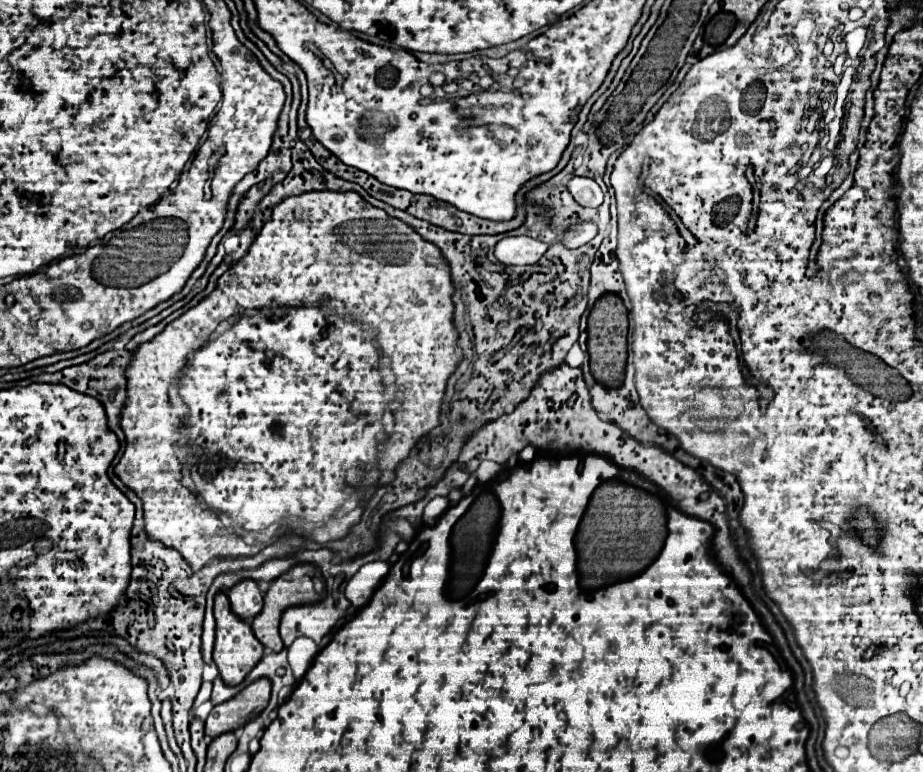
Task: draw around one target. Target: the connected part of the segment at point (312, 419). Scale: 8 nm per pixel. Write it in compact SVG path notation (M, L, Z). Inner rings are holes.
M322 190L322 192L304 192L304 194L300 194L300 196L290 196L290 198L284 198L284 200L282 200L282 202L280 202L280 204L276 204L276 206L274 206L274 210L272 210L272 216L270 216L270 220L268 220L268 222L266 222L266 224L264 224L264 226L262 226L262 230L260 230L260 234L258 234L258 236L256 236L256 240L254 240L254 242L252 242L252 246L250 246L250 248L248 248L248 252L246 252L246 256L244 256L244 258L240 258L240 260L238 260L238 262L236 262L236 264L234 264L234 266L232 266L232 268L230 268L230 270L226 270L226 272L224 272L224 274L222 274L222 276L220 276L220 278L218 278L218 282L216 282L216 288L214 288L214 290L212 290L212 292L210 292L210 294L208 294L208 296L206 296L206 298L204 298L204 300L202 300L202 302L198 302L198 304L196 304L196 306L194 306L194 308L190 308L190 310L188 310L188 312L184 312L184 314L182 314L182 316L180 316L180 318L176 318L176 320L174 320L174 322L172 322L172 324L168 324L168 326L166 326L166 328L164 328L164 330L162 330L162 332L160 332L160 334L158 334L158 336L154 336L154 338L152 338L152 340L150 340L150 342L146 342L146 344L140 344L140 346L138 346L138 348L136 348L136 350L134 350L134 354L132 354L132 360L130 360L130 364L128 364L128 370L126 370L126 372L124 372L124 376L126 376L126 382L128 382L128 384L126 384L126 402L124 402L124 410L122 410L122 414L120 414L120 428L122 428L122 430L124 430L124 436L126 436L126 448L124 448L124 454L122 454L122 458L120 458L120 462L118 462L118 466L116 466L116 468L114 468L114 472L116 472L116 474L118 474L118 478L120 478L120 480L122 480L122 482L124 482L124 484L126 484L126 486L128 486L128 488L130 488L130 490L132 490L132 492L134 492L134 494L136 494L136 496L138 496L138 498L140 498L140 500L142 500L142 508L144 508L144 532L146 532L146 536L148 536L148 538L152 538L152 540L156 540L156 542L162 542L162 544L164 544L164 546L168 546L168 548L174 548L174 550L178 550L178 552L180 552L180 554L182 554L182 556L184 556L184 560L186 560L186 562L188 562L188 564L190 564L190 566L192 566L192 570L194 570L194 572L198 572L198 570L200 570L200 568L204 568L204 566L206 566L206 564L210 564L210 562L212 562L212 560L214 560L214 558L222 558L222 557L232 557L232 558L235 558L235 557L239 557L239 556L253 556L253 555L256 555L256 554L257 554L257 553L258 553L258 552L259 552L259 551L260 551L260 550L261 550L261 549L262 549L262 548L263 548L263 544L262 544L262 543L261 543L261 544L253 544L253 543L254 543L254 542L255 542L255 540L254 540L254 539L253 539L253 537L254 537L254 536L255 536L255 535L254 535L254 534L256 534L256 535L257 535L257 533L259 533L259 532L263 532L263 531L264 531L264 530L266 530L266 528L268 528L268 526L272 526L272 524L278 524L278 522L280 522L280 520L282 520L282 518L286 518L286 517L287 517L287 519L289 519L289 517L290 517L290 518L293 518L293 520L292 520L292 522L290 522L290 521L287 521L287 526L289 526L289 528L303 528L303 527L304 527L304 528L305 528L305 532L307 532L307 533L308 533L308 534L310 534L310 533L311 533L311 531L312 531L312 528L313 528L313 527L316 527L316 526L320 526L320 524L324 524L324 522L328 522L328 520L330 520L330 518L332 518L332 516L334 516L334 514L336 514L336 512L338 512L338 510L340 510L340 508L342 508L342 504L344 504L344 502L346 502L346 500L348 500L348 490L350 490L350 488L360 488L360 486L362 486L362 484L360 484L360 480L362 480L362 474L364 474L364 472L366 472L366 470L372 470L372 468L374 468L374 464L376 464L376 462L378 462L378 444L380 444L380 442L384 442L384 438L386 438L386 430L384 430L384 426L382 426L382 414L384 414L384 412L386 412L386 410L388 410L388 404L390 404L390 398L388 398L388 396L386 396L386 392L384 392L384 380L382 380L382 374L380 374L380 356L382 356L382 354L384 354L384 356L388 356L388 358L390 358L390 366L392 366L392 372L394 372L394 374L396 374L396 384L398 384L398 388L400 388L400 392L402 392L402 394L404 394L404 402L402 402L402 406L400 406L400 410L398 410L398 412L394 412L394 418L396 418L396 432L394 432L394 434L392 434L392 436L388 436L388 438L386 438L386 442L384 442L384 444L382 444L382 450L380 450L380 462L378 462L378 472L380 472L380 474L382 474L382 476L386 476L386 482L390 482L390 480L392 480L392 478L394 478L394 472L396 472L396 466L400 466L400 462L402 462L402 460L406 460L406 458L408 458L408 454L410 454L410 450L412 450L412 446L416 446L416 442L418 442L418 440L420 440L420 438L422 438L422 436L426 436L426 434L428 434L428 432L432 432L432 430L434 430L434 428L436 428L436 426L438 426L438 424L440 424L440 406L442 406L442 400L444 400L444 390L446 390L446 384L448 384L448 378L450 378L450 376L452 376L452 372L456 372L456 366L458 366L458 364L460 364L460 358L462 358L462 350L460 350L460 346L458 346L458 344L456 344L456 342L458 342L458 332L456 332L456 326L454 326L454 302L452 302L452 294L454 294L454 286L452 286L452 276L450 276L450 266L446 266L446 264L448 264L448 262L446 262L446 258L442 258L442 252L440 252L440 250L438 250L438 246L434 246L434 244L432 244L432 242L428 242L428 240L424 240L424 238L422 238L422 236L420 236L420 234L418 234L418 232L416 232L416 230L414 230L414 228L410 228L410 226L408 226L408 224L406 224L406 222L402 222L402 220L398 220L398 218L394 218L394 216L388 216L388 214L386 214L386 212L384 212L384 210L380 210L380 208L376 208L376 206L372 206L372 204L368 204L368 202L366 202L366 200L362 200L362 196L358 196L358 194L356 194L356 192L332 192L332 190ZM324 296L330 296L330 298L334 298L334 300L340 300L340 302L342 302L342 304L344 304L344 306L346 306L346 314L348 314L348 318L352 318L352 320L358 320L358 322L352 322L352 320L346 320L346 318L340 318L340 316L338 316L338 314L336 314L336 312L330 312L330 310L324 310L324 308L322 308L322 306L318 306L318 302L320 302L320 300L322 300L322 298L324 298ZM234 316L236 316L236 320L234 320L234 324L232 324L232 328L230 328L230 330L228 330L228 332L224 332L224 334L220 334L220 336L218 336L218 338L216 338L216 340L210 340L210 342L208 342L208 338L210 338L210 334L212 334L212 332L214 332L214 330L216 330L216 326L218 326L218 324L220 324L220 322L222 322L222 320L228 320L228 318L234 318ZM178 378L180 378L180 388L178 388L178 394L180 394L180 398L182 398L182 402L184 402L184 404L186 404L186 406L188 406L188 414L187 414L187 411L181 411L181 406L176 406L176 409L175 409L175 408L174 408L174 407L173 407L173 406L170 406L170 404L168 404L168 388L170 388L170 386L172 386L172 382L174 382L174 380L178 380ZM189 416L190 416L190 418L188 418L188 424L186 424L186 428L188 428L188 430L190 430L190 444L192 444L192 446L194 446L194 450L196 450L196 452L194 452L194 454L192 454L192 458L186 458L186 464L188 464L188 466L186 466L186 468L188 468L188 470L190 470L190 476L192 476L192 480L194 480L194 484L196 484L196 494L198 494L198 496L200 496L200 498L202 498L202 500L204 500L204 504L206 504L206 506L208 506L208 508L206 508L206 506L204 506L204 504L202 504L202 502L198 502L198 496L196 496L196 494L192 494L192 492L188 492L188 490L186 490L186 488L184 488L184 486L182 486L182 484L180 484L180 478L182 478L182 472L180 472L180 468L182 468L182 464L180 464L180 460L178 460L178 458L183 458L183 457L184 457L184 456L185 456L185 455L186 455L186 454L184 454L184 453L183 453L183 452L182 452L182 451L181 451L181 449L180 449L180 446L179 446L179 444L180 444L180 442L181 442L181 438L182 438L182 436L181 436L181 435L179 435L179 433L178 433L178 432L177 432L177 431L176 431L176 430L182 430L182 422L180 422L180 417L189 417ZM208 460L212 460L212 462L214 462L214 464L216 464L216 466L218 466L218 470L208 470ZM216 512L220 512L220 514L226 514L226 516L230 516L230 518L232 518L232 525L231 525L231 526L230 526L230 527L231 527L231 528L232 528L232 529L233 529L233 530L236 530L236 531L235 531L235 533L236 533L236 534L238 534L238 535L240 535L240 536L241 536L241 537L243 537L243 538L244 538L244 540L245 540L245 542L246 542L246 543L247 543L247 544L245 544L245 542L244 542L244 540L243 540L243 539L242 539L242 538L241 538L241 537L240 537L240 536L236 536L236 534L234 534L234 532L232 532L232 530L230 530L230 528L220 528L220 518L218 518L218 516L216 516Z

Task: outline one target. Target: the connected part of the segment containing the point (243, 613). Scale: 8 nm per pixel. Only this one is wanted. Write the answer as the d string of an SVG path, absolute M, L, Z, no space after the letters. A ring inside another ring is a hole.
M244 580L236 584L228 592L228 598L230 598L232 612L236 612L236 616L242 618L244 622L250 622L262 610L262 594L258 590L258 584L252 580Z

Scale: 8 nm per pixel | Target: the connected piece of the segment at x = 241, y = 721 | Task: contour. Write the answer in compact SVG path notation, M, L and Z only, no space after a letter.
M266 678L252 682L232 700L212 708L204 724L206 736L216 738L224 732L234 732L242 728L250 718L254 718L268 706L268 700L270 700L270 682Z

